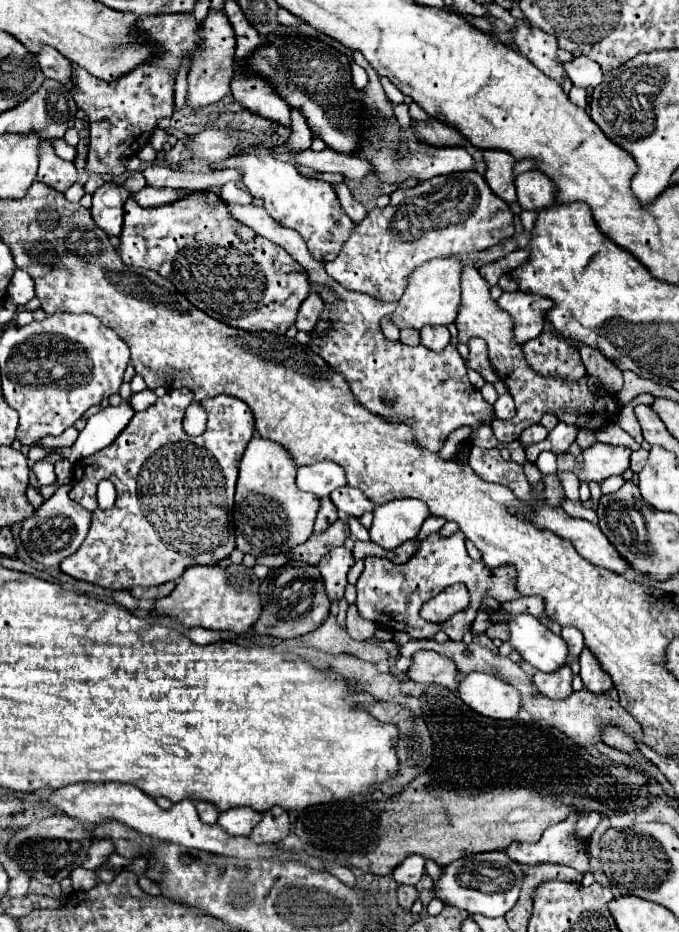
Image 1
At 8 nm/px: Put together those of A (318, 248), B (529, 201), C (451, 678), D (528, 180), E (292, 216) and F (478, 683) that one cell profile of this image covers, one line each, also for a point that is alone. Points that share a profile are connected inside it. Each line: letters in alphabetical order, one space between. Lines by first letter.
A E
B D
C
F

